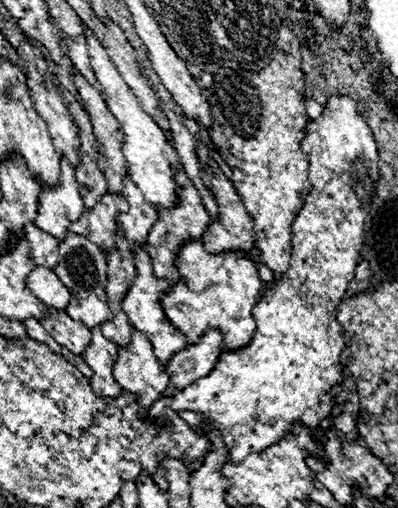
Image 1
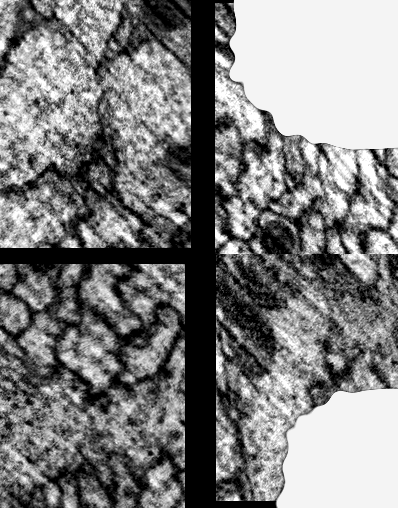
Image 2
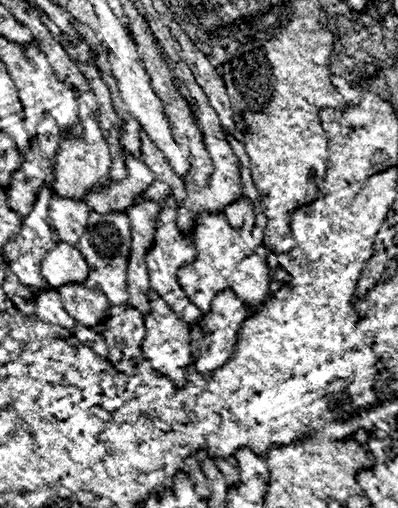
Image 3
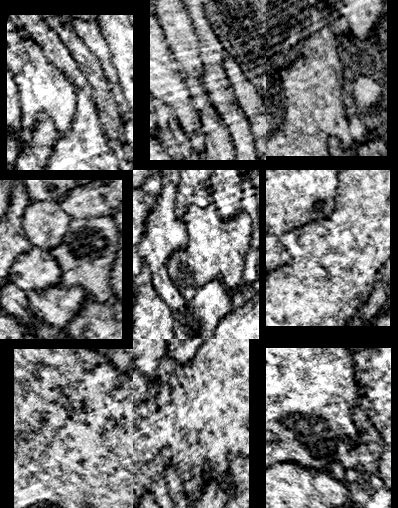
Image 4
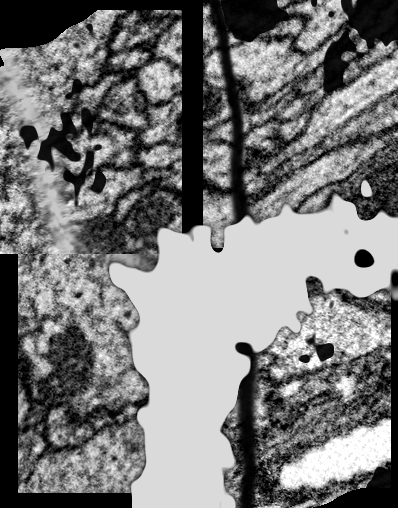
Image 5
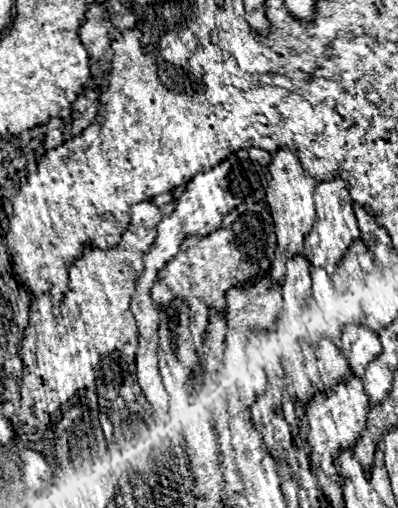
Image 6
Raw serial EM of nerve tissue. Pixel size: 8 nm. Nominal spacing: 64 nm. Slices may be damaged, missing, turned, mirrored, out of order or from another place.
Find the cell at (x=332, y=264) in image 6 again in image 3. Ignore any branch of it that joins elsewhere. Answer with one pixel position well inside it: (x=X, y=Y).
(x=125, y=329)

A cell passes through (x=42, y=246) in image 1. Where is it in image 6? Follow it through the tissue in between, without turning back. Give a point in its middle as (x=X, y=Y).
(x=360, y=345)

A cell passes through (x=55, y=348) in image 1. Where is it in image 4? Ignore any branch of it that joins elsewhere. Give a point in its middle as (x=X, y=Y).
(x=14, y=301)

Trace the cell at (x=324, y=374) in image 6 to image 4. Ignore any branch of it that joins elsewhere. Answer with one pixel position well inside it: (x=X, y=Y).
(x=93, y=199)

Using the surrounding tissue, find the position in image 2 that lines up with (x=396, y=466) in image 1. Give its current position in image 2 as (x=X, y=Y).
(x=145, y=212)

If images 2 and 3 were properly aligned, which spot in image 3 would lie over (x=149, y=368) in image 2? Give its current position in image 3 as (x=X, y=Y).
(x=217, y=359)

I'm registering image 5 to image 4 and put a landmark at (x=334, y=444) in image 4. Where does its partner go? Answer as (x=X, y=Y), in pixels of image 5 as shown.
(x=69, y=399)

